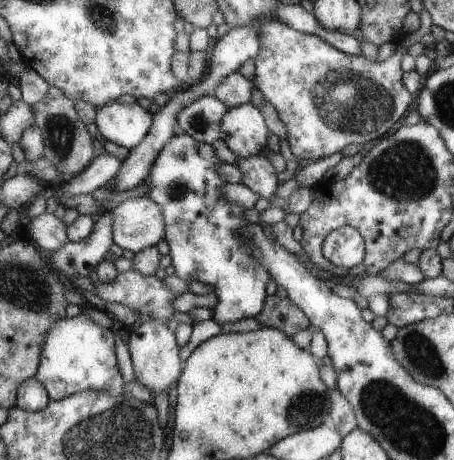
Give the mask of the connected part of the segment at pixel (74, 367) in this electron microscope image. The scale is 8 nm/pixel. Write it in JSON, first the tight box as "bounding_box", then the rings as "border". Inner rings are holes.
{"bounding_box":[36,311,124,401],"border":[[[84,311],[74,318],[62,318],[50,328],[45,348],[41,355],[40,368],[36,380],[44,385],[51,400],[58,401],[77,395],[85,390],[98,390],[108,394],[122,394],[124,380],[118,370],[114,354],[114,334],[108,328],[100,328],[92,322]]]}

